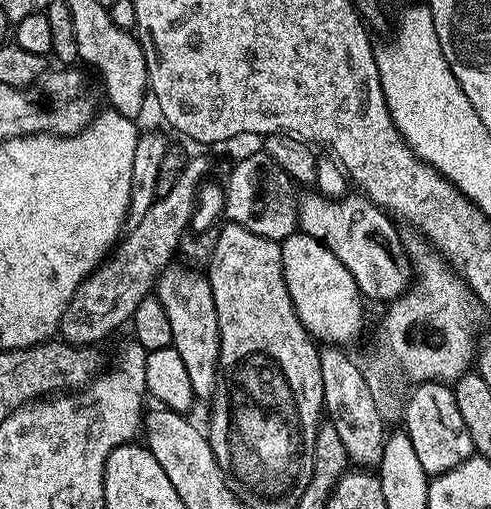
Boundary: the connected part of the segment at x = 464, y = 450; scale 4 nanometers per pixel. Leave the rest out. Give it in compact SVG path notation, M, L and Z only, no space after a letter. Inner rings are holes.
M422 381L410 389L413 390L405 405L403 401L403 431L411 439L411 447L415 447L415 456L419 458L425 474L430 478L438 477L474 456L471 431L467 431L467 423L463 423L463 415L459 415L459 403L455 403L452 388L439 381Z

